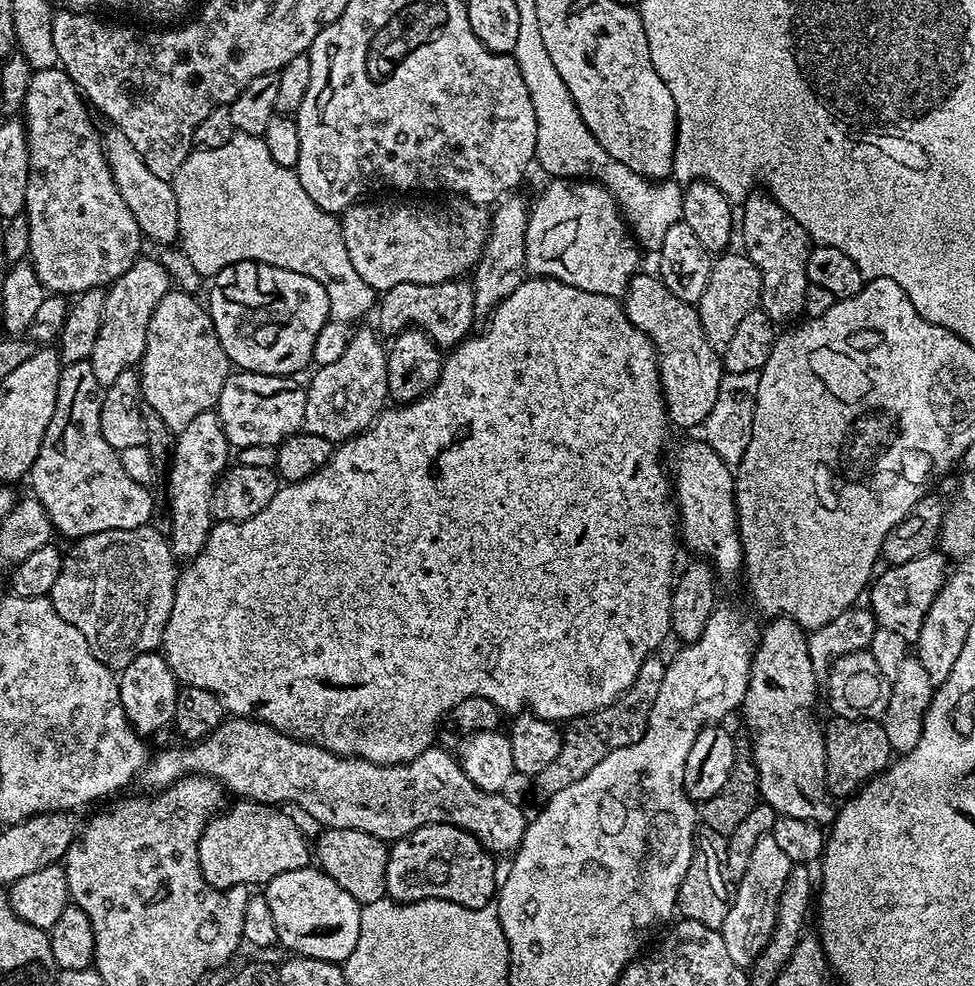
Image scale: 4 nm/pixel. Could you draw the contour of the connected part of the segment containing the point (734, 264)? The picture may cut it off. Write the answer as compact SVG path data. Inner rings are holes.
M725 251L713 259L706 290L702 290L700 303L695 305L696 313L702 322L702 334L706 334L706 342L710 342L714 351L721 354L726 350L726 346L730 346L736 327L742 323L742 318L757 311L762 290L762 278L758 266L754 266L752 259L743 251L732 251Z

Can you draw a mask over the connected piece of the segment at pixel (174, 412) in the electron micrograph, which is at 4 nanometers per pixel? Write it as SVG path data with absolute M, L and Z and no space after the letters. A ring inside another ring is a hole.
M169 290L154 306L146 330L145 350L138 365L140 395L171 428L180 433L198 414L213 411L220 403L222 386L230 375L230 361L218 342L208 309L188 292Z

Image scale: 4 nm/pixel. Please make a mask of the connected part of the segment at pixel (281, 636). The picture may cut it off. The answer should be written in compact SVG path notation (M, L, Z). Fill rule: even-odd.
M525 278L525 279L524 279L524 281L523 281L523 282L522 282L522 286L518 286L518 290L514 290L514 294L510 294L510 295L509 295L509 296L508 296L508 297L507 297L507 298L505 298L505 300L501 300L501 302L500 302L500 305L499 305L499 306L498 306L498 307L496 307L496 309L494 309L494 311L493 311L493 312L492 312L492 313L490 313L490 315L489 315L489 316L488 316L488 317L487 317L487 320L486 320L486 323L488 323L488 325L486 325L486 326L485 326L485 328L484 328L484 329L482 329L482 330L481 330L481 332L480 332L480 333L478 333L478 332L479 332L479 331L477 331L477 332L476 332L476 333L475 333L475 334L472 334L472 335L469 335L469 336L468 336L468 337L467 337L467 338L466 338L466 339L465 339L465 340L463 340L463 341L462 341L462 342L461 342L461 344L457 344L457 345L456 345L456 347L455 347L455 348L453 348L453 349L451 349L451 351L449 351L449 352L448 352L448 353L447 353L447 355L445 355L445 356L444 356L444 357L443 357L443 361L444 361L444 368L443 368L443 369L442 369L442 371L440 371L440 377L439 377L439 378L438 378L438 382L437 382L437 383L436 383L436 385L434 385L434 386L433 386L433 387L432 387L432 391L430 391L430 392L427 392L427 393L426 393L426 395L424 395L424 396L423 396L423 397L422 397L422 398L418 398L418 399L417 399L417 400L415 400L415 401L414 401L414 402L410 402L410 403L409 403L409 404L401 404L401 405L399 405L399 406L388 406L388 407L385 407L385 409L384 409L384 411L383 411L383 412L381 412L381 413L380 413L380 415L379 415L379 416L377 416L377 417L376 417L376 420L375 420L375 421L374 421L374 423L373 423L373 424L372 424L372 426L371 426L371 428L368 428L368 429L367 429L367 430L365 430L365 432L360 432L360 433L358 433L358 435L357 435L357 436L354 436L354 437L352 437L352 439L351 439L351 440L346 440L346 441L343 441L343 443L341 443L341 444L340 444L340 445L339 445L339 447L337 447L337 448L336 448L336 449L335 449L335 451L333 451L333 453L332 453L332 456L331 456L331 458L329 458L329 460L328 460L328 463L327 463L327 464L324 464L324 465L323 465L323 466L322 466L322 467L320 467L320 469L318 469L318 471L317 471L317 472L315 472L315 473L314 473L314 474L310 474L310 475L309 475L309 476L307 476L307 478L306 478L306 479L305 479L305 480L298 480L298 481L295 481L295 482L288 482L288 483L285 483L285 484L284 484L284 485L283 485L283 486L280 486L280 487L277 487L277 489L276 489L276 493L275 493L275 494L274 494L274 498L270 498L270 502L269 502L269 503L268 503L268 504L267 504L267 506L266 506L266 507L264 507L264 509L262 509L262 510L261 510L261 512L259 512L259 513L258 513L258 514L254 514L254 515L253 515L253 516L251 516L251 517L250 517L250 518L246 518L246 519L245 519L245 520L221 520L221 521L219 521L219 522L216 522L216 523L213 523L213 526L212 526L212 529L211 529L211 530L210 530L210 534L209 534L209 535L208 535L208 537L207 537L207 538L206 538L206 542L205 542L205 543L204 543L204 545L203 545L203 546L202 546L202 550L201 550L201 551L200 551L200 552L199 552L199 553L198 553L198 554L197 554L197 555L196 555L196 557L195 557L195 558L194 558L194 559L193 559L193 560L190 560L190 561L187 561L187 563L185 563L185 564L184 564L184 565L183 565L183 568L182 568L182 571L181 571L181 572L180 572L180 573L179 573L179 576L178 576L178 579L177 579L177 581L176 581L176 593L175 593L175 594L174 594L174 600L173 600L173 602L172 602L172 609L171 609L171 610L170 610L170 616L169 616L169 618L168 618L168 621L167 621L167 622L166 622L166 626L165 626L165 627L164 627L164 639L163 639L163 641L162 641L162 655L163 655L163 658L164 658L164 660L165 660L165 661L166 661L166 662L167 662L167 663L168 663L168 664L169 664L169 668L170 668L170 670L171 670L171 671L172 671L172 672L173 672L173 673L174 673L174 675L176 675L176 678L177 678L177 679L178 679L178 680L179 680L179 683L180 683L180 684L181 684L181 685L186 685L186 684L189 684L189 685L190 685L190 686L198 686L198 687L199 687L199 688L201 688L201 689L202 689L202 690L210 690L210 691L211 691L211 692L215 692L215 693L216 693L216 695L217 695L217 696L219 696L219 697L220 697L220 702L221 702L221 704L223 704L223 706L224 706L224 711L225 711L225 713L228 713L228 714L231 714L231 715L232 715L232 716L233 716L233 717L236 717L236 718L243 718L243 719L245 719L245 720L256 720L256 721L257 721L257 722L258 722L258 723L260 723L260 724L269 724L269 726L270 726L270 727L272 727L272 728L273 728L273 729L274 729L274 730L278 730L278 731L279 731L279 732L281 732L281 733L282 733L282 734L286 734L286 735L287 735L287 736L292 736L292 737L293 737L293 738L294 738L294 739L295 739L295 740L304 740L304 741L305 741L305 742L307 742L307 743L308 743L308 744L317 744L317 746L318 746L318 747L319 747L319 748L324 748L324 749L325 749L325 750L326 750L326 751L328 751L328 752L332 752L332 753L333 753L333 754L335 754L335 756L354 756L354 757L356 757L356 759L357 759L357 760L369 760L369 761L370 761L370 762L374 762L374 763L375 763L375 764L405 764L405 763L406 763L406 762L410 762L410 761L411 761L411 760L413 760L413 759L414 759L414 758L418 758L418 754L422 754L422 753L423 753L423 752L424 752L424 751L425 751L425 750L427 750L427 749L428 749L428 748L431 748L431 747L433 747L433 745L435 745L435 744L436 744L436 743L437 743L437 740L436 740L436 727L438 727L438 726L439 726L439 724L442 724L442 721L443 721L443 720L444 720L444 719L445 719L445 717L447 717L447 716L448 716L448 715L449 715L449 713L451 713L451 710L452 710L452 708L453 708L453 707L454 707L454 706L455 706L455 704L456 704L456 703L458 703L458 702L462 702L462 700L463 700L463 699L466 699L466 698L470 698L470 697L471 697L471 696L481 696L481 697L482 697L482 698L484 698L484 699L488 699L488 700L491 700L491 701L492 701L492 703L493 703L493 704L494 704L494 706L495 706L495 707L496 707L496 708L498 708L498 709L499 709L499 710L500 710L500 712L501 712L501 713L504 713L504 714L520 714L520 713L523 713L523 712L525 712L525 713L528 713L528 714L531 714L531 715L533 715L533 716L537 716L537 717L538 717L538 718L542 718L542 719L543 719L543 720L551 720L551 721L553 721L553 722L567 722L567 721L569 721L569 720L577 720L577 719L578 719L578 717L579 717L579 716L591 716L591 715L592 715L592 713L593 713L593 712L597 712L597 711L598 711L598 710L602 710L602 709L603 709L603 708L605 708L605 707L606 707L606 706L610 706L610 705L611 705L611 704L612 704L612 703L614 703L614 701L616 701L616 700L618 700L618 699L619 699L619 698L620 698L620 695L621 695L621 694L622 694L622 693L624 693L624 692L625 692L625 690L627 690L627 689L628 689L628 687L629 687L629 686L630 686L630 685L631 685L631 684L633 684L633 682L634 682L634 681L636 681L636 678L637 678L637 676L638 676L638 670L640 670L640 669L641 669L641 668L642 668L642 662L646 662L646 661L647 661L647 660L648 660L648 658L649 658L649 656L651 656L651 655L653 655L653 653L655 653L655 652L656 652L656 651L657 651L657 649L656 649L656 647L658 647L658 646L659 646L659 644L660 644L660 643L662 643L662 642L663 642L663 640L664 640L664 639L666 639L666 638L667 638L667 639L669 639L669 636L670 636L670 633L671 633L671 631L672 631L672 619L671 619L671 618L670 618L670 602L671 602L671 601L672 601L672 590L673 590L673 587L674 587L674 572L673 572L673 576L672 576L672 567L674 567L674 566L675 566L675 564L676 564L676 544L677 544L677 548L678 548L678 509L677 509L677 506L676 506L676 502L675 502L675 499L674 499L674 492L673 492L673 489L672 489L672 488L671 488L671 487L670 487L670 476L669 476L669 473L668 473L668 472L667 472L667 471L666 471L666 468L665 468L665 465L664 465L664 468L663 468L663 466L662 466L662 465L660 465L660 455L662 455L662 454L663 454L663 452L664 452L664 439L666 439L666 438L667 438L667 436L668 436L668 428L669 428L669 429L670 429L670 421L669 421L669 418L668 418L668 409L667 409L667 408L665 408L665 406L664 406L664 391L662 391L662 389L661 389L661 388L660 388L660 366L659 366L659 363L658 363L658 357L657 357L657 354L656 354L656 348L655 348L655 347L653 347L653 345L652 345L652 343L651 343L651 342L650 342L650 340L649 340L649 339L648 339L648 338L646 338L646 336L645 336L645 335L644 335L644 334L642 334L642 332L641 332L641 331L640 331L640 330L638 330L638 328L637 328L637 327L636 327L636 326L634 326L634 325L633 325L633 324L632 324L632 323L631 323L631 322L630 322L630 320L629 320L629 318L628 318L628 316L627 316L627 315L625 315L625 313L624 313L624 305L623 305L623 303L621 303L621 301L620 301L620 300L619 300L619 299L617 299L617 297L614 297L614 296L607 296L607 295L606 295L606 294L598 294L598 293L597 293L597 292L587 292L587 291L586 291L586 290L578 290L578 289L577 289L577 288L575 288L575 287L574 287L574 286L566 286L566 282L558 282L558 281L557 281L557 280L549 280L549 279L547 279L547 278Z

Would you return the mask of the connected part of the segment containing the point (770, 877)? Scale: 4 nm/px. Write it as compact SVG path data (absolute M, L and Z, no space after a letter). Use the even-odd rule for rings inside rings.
M771 834L755 844L754 852L750 854L750 864L746 866L746 874L742 874L735 885L734 895L726 910L726 922L722 922L718 929L722 934L722 942L726 942L730 959L740 968L751 969L758 954L766 946L776 925L776 903L791 869L790 858L786 858L786 853L778 847L778 842L774 842Z

